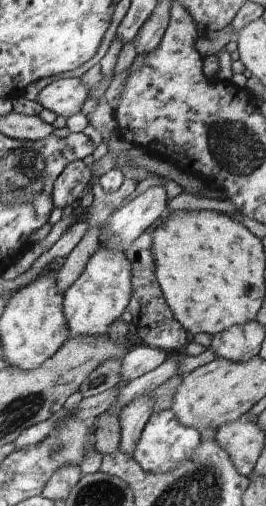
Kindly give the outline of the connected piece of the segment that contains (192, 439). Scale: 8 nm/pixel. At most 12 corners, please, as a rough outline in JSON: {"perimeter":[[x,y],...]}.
{"perimeter":[[171,409],[154,412],[133,458],[147,473],[167,473],[199,447],[195,427]]}

